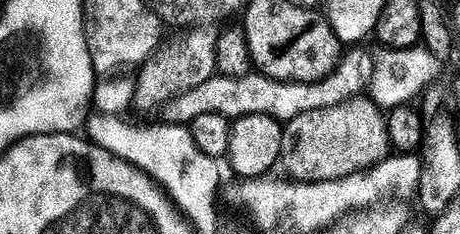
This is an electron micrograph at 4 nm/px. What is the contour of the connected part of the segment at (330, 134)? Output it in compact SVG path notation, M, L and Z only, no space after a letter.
M358 96L347 99L346 102L335 104L334 107L319 108L303 112L294 119L286 121L283 129L285 139L281 149L281 162L292 179L300 183L337 181L343 177L364 175L390 157L391 145L386 122L386 111L369 96Z

